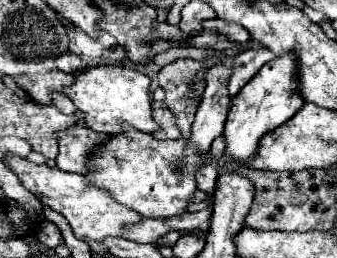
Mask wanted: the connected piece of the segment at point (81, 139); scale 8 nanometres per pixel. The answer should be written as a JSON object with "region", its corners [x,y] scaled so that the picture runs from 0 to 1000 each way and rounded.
{"region":[[[223,484],[205,500],[181,500],[163,516],[175,593],[169,593],[169,647],[205,671],[258,671],[258,593],[276,585],[288,562],[312,554],[323,523],[282,516],[276,500]]]}

